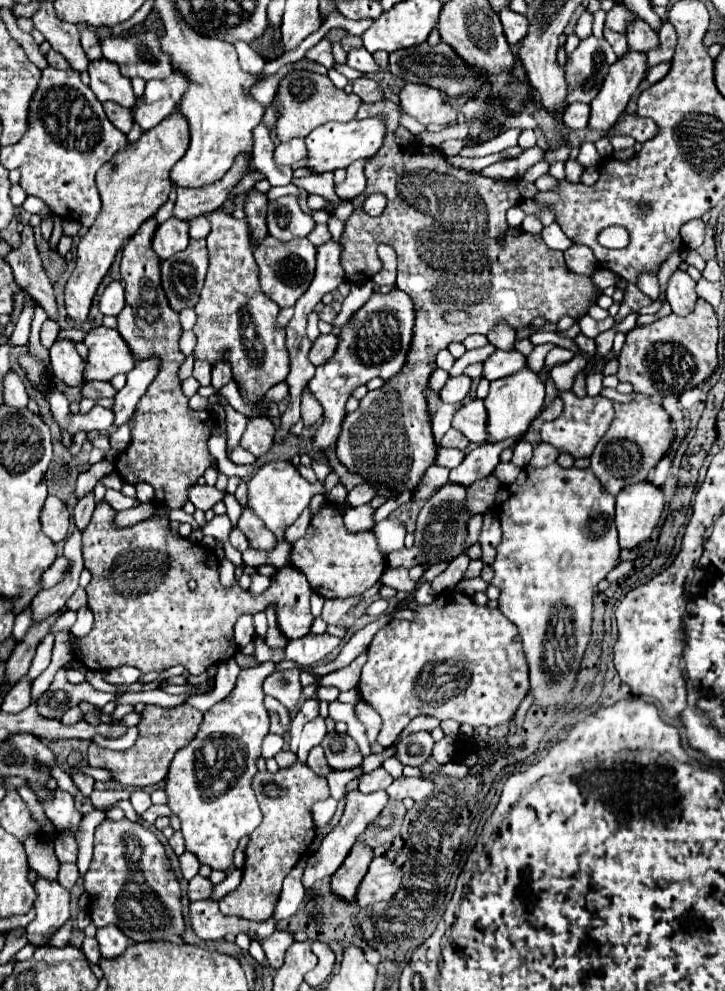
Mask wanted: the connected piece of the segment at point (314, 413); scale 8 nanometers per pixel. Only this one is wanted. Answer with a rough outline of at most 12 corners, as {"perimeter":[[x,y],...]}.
{"perimeter":[[310,388],[302,392],[302,420],[304,424],[318,422],[322,416],[320,402]]}

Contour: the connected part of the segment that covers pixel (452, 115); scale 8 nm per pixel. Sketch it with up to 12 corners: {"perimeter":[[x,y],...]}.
{"perimeter":[[406,84],[400,110],[420,124],[446,124],[456,112],[442,92]]}

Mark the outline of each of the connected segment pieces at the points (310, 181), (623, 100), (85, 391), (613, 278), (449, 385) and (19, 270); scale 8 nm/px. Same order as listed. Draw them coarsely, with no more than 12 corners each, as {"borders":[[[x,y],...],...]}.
{"borders":[[[333,172],[293,178],[291,183],[328,200],[334,210],[342,200],[334,192]],[[646,56],[612,64],[588,126],[608,132],[646,76]],[[88,380],[82,386],[82,398],[112,398],[116,390],[110,382]],[[606,268],[592,274],[598,292],[616,286],[620,278]],[[466,374],[450,376],[440,388],[442,402],[462,402],[470,390]],[[30,222],[6,260],[16,284],[58,320],[52,284],[34,246]]]}

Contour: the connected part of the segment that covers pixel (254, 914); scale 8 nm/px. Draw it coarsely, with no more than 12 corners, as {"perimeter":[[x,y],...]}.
{"perimeter":[[296,762],[258,772],[264,820],[224,914],[272,916],[282,880],[314,842],[326,778]]}

